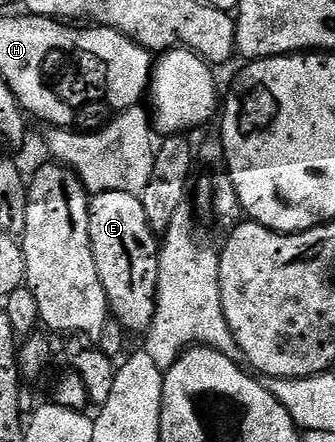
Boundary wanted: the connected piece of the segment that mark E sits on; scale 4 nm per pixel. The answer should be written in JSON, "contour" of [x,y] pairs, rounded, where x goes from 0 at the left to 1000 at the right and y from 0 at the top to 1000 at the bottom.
{"contour":[[[325,432],[319,437],[293,437],[266,457],[266,529],[272,532],[272,568],[284,577],[284,613],[296,613],[296,640],[307,640],[307,658],[325,679],[325,704],[334,724],[352,726],[373,742],[376,756],[430,758],[442,753],[457,715],[463,713],[463,695],[469,692],[469,643],[475,640],[475,536],[457,525],[451,505],[439,505],[439,477],[427,477],[427,459],[418,443],[403,437],[379,437],[373,432]]]}

